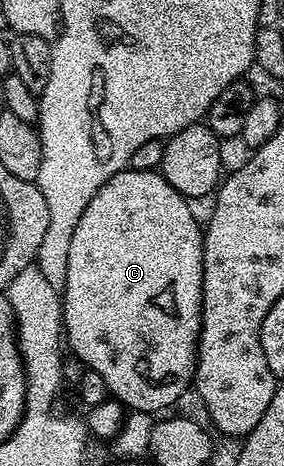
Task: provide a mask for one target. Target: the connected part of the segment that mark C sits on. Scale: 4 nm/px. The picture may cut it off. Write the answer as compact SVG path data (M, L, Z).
M124 169L108 184L92 196L92 204L84 208L84 216L80 216L80 224L76 224L76 232L72 232L72 248L66 250L66 289L62 303L62 324L64 342L83 363L85 369L100 372L104 376L104 384L108 384L111 395L126 405L130 410L155 412L170 406L182 393L191 389L194 381L194 363L198 361L198 333L202 327L202 236L204 233L200 222L194 219L190 211L191 203L183 194L176 192L172 184L158 170Z

